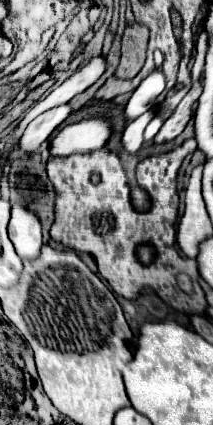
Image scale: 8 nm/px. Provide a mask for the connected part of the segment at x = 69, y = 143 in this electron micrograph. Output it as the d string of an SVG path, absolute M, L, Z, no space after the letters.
M87 118L77 124L65 126L51 140L51 156L65 156L75 152L93 152L103 148L111 136L109 122L105 118Z

